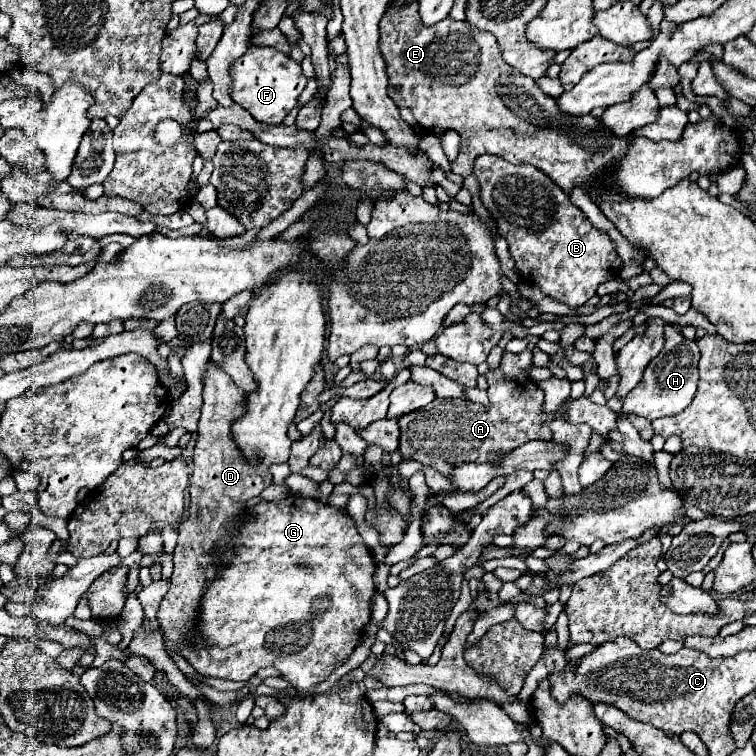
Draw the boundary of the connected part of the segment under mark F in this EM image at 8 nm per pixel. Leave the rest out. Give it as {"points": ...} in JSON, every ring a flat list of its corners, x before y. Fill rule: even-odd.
{"points":[[251,45,241,59,231,63,231,99,245,107,255,119,269,125,281,123,285,119,285,115,297,105,305,85,307,77,303,75,301,65,273,47]]}

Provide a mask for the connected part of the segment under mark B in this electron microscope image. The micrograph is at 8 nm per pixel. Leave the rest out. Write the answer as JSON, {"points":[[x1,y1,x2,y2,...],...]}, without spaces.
{"points":[[479,155,473,163,473,175,481,185,483,205,495,219,499,235,509,243,521,279,537,285,543,295,579,307,595,295,601,283,619,275,623,261,609,235,595,229,585,213,569,201,569,195,555,187,543,171,507,163,497,155]]}

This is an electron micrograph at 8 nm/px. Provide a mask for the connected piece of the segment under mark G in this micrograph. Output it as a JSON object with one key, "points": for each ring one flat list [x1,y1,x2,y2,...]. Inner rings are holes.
{"points":[[287,495,285,499,281,501,261,501,257,507,253,509,247,509,243,513,243,519,245,523,239,527,239,535,237,537,227,537,227,539,221,539,217,543,217,553,221,555,219,563,227,565,227,569,223,571,223,575,219,575,209,587,207,591,203,593,203,599,201,599,201,615,199,615,199,635,201,639,209,645,209,649,193,649,193,645,183,645,179,647,181,649,181,655,193,665,193,669,197,673,201,673,203,677,219,677,219,679,231,679,231,681,247,681,249,677,253,677,261,667,275,667,281,677,297,691,311,691,315,685,323,683,337,667,341,667,349,655,353,653,353,649,361,643,363,639,363,629,365,625,369,623,371,619,371,601,373,601,373,595,377,593,375,589,375,581,373,581,373,575,375,575,375,559,371,555,371,551,367,551,367,545,363,543,359,531,357,531,357,525,355,521,347,515,345,509,337,509,337,507,331,507,331,505,321,505,317,499,307,499,307,497,301,497,301,495],[253,511,255,513,255,521,249,521,247,519,247,513]]}

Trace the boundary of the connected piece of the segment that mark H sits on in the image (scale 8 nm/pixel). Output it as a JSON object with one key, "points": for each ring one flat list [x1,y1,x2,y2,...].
{"points":[[665,325,665,347,655,359,651,359,651,363,643,373,643,379,623,399,623,411,645,417,649,421,681,413,697,393,699,383,697,363,699,363,697,343,681,335,673,325]]}

